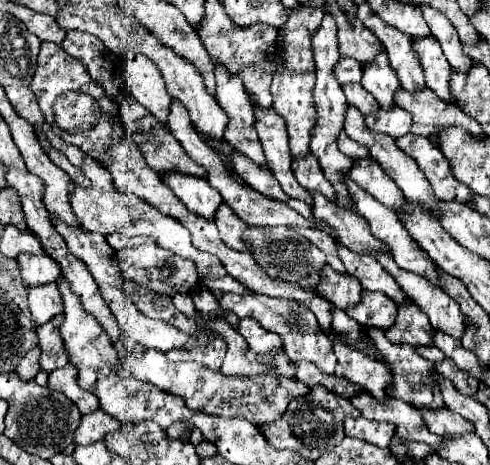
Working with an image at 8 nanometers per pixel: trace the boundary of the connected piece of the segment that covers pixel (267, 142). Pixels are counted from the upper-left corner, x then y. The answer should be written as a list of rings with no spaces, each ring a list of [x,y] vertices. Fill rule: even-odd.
[[[253,105],[253,111],[257,117],[257,133],[263,143],[263,151],[271,173],[277,177],[279,185],[289,197],[301,199],[309,207],[313,207],[311,193],[301,189],[301,185],[293,177],[293,169],[291,169],[293,157],[289,153],[285,123],[281,121],[281,117],[277,117],[277,113],[273,113],[273,109],[257,109],[257,105]]]

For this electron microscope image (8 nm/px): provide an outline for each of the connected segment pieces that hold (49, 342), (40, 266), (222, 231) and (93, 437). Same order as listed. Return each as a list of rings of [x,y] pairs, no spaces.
[[[57,315],[51,321],[47,321],[47,323],[37,327],[39,347],[43,349],[43,353],[41,353],[41,367],[47,373],[51,373],[53,369],[65,367],[69,363],[69,355],[67,355],[65,343],[61,341],[61,335],[59,335],[61,321],[63,321],[63,315]]]
[[[21,253],[17,257],[19,265],[21,265],[21,277],[25,279],[27,287],[35,287],[35,285],[47,285],[59,279],[61,269],[59,263],[53,261],[49,255],[41,253],[41,255],[29,255],[29,253]]]
[[[221,203],[217,207],[217,213],[215,213],[215,225],[219,229],[219,235],[221,235],[221,241],[225,245],[229,245],[231,249],[237,249],[237,251],[245,251],[249,253],[247,245],[243,245],[243,231],[247,229],[247,225],[233,213],[233,209],[229,209],[229,205]]]
[[[97,409],[97,411],[81,417],[81,425],[77,427],[77,433],[75,433],[75,443],[77,445],[97,443],[97,441],[103,441],[107,433],[117,431],[117,429],[119,429],[117,419],[109,417],[101,409]]]

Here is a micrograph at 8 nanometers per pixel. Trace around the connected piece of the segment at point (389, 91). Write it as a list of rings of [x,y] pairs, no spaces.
[[[381,53],[381,57],[377,57],[377,61],[373,61],[373,65],[363,67],[361,85],[377,99],[381,109],[391,109],[395,105],[395,99],[393,99],[395,91],[401,89],[397,75],[393,73],[385,53]]]

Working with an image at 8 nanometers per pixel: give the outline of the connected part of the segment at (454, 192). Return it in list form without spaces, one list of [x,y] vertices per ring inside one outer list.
[[[407,133],[405,137],[397,139],[397,147],[405,155],[409,155],[417,161],[419,169],[431,183],[431,189],[439,201],[447,201],[447,203],[455,201],[455,203],[463,203],[463,205],[469,205],[473,201],[473,193],[469,189],[465,189],[465,185],[455,181],[451,165],[445,159],[445,155],[435,145],[429,145],[429,141],[425,141],[425,137]]]

